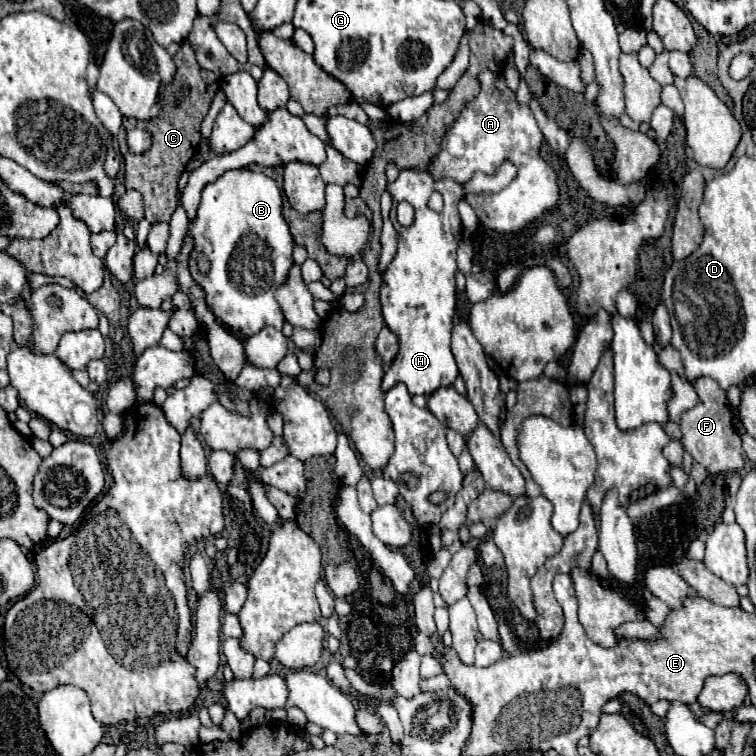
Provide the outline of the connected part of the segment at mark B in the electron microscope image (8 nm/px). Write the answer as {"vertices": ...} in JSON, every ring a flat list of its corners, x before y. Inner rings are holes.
{"vertices":[[248,168,228,170,212,184,204,186,202,202,196,220,190,224,190,234,194,238,194,250,190,254,190,272,196,284,204,290,206,302,212,312,228,324,232,330,240,330,246,338,260,332,264,326,274,326,282,330,284,314,274,298,276,286,286,280,286,272,292,260,292,234,282,216,282,194,278,184,262,172,252,172],[204,254,210,262,208,272,198,270,198,256]]}

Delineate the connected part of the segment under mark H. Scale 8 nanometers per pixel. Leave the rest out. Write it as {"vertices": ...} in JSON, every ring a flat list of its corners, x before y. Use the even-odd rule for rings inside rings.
{"vertices":[[504,162,494,174,476,172,466,184,458,184,452,178,437,179,430,172,418,172,412,168,400,170,400,176,394,180,394,196,390,220,398,232,398,250,394,260,388,264,388,270,382,274,384,284,380,290,382,314,386,326,396,332,400,350,388,368,382,390,392,388,396,382,404,382,408,392,428,396,442,386,452,386,458,376,458,366,450,350,450,336,454,328,456,314,456,250,462,236,462,222,458,214,458,202,468,192,496,192,502,190,516,176,516,166,512,162],[439,192,444,196,444,212,434,212,426,206,430,194],[406,200,414,206,416,218,412,226,402,228,394,218,396,204]]}

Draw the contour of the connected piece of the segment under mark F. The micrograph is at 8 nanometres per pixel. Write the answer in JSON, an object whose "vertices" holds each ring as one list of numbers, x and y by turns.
{"vertices":[[702,376,700,380,692,382,696,394,698,394,698,404,682,414,680,420,680,430,682,430,682,446,692,454,692,458,708,468,712,474,720,472,736,472,744,468,744,458,742,458,742,442,740,434,736,432,732,420,734,414,730,410,726,392,716,384,716,380]]}

